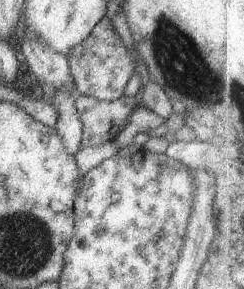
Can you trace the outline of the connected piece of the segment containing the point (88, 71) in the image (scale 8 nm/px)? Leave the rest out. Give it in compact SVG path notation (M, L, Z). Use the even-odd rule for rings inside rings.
M102 16L80 44L70 48L66 56L74 82L76 95L91 96L95 100L112 101L123 96L122 91L134 70L133 56L119 41L112 20Z

